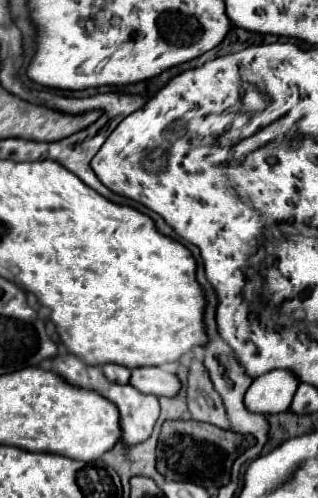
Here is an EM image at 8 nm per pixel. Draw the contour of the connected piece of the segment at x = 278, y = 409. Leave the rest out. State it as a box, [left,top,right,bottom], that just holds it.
[244,369,300,413]

